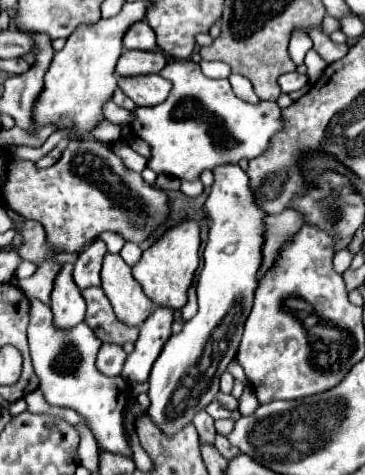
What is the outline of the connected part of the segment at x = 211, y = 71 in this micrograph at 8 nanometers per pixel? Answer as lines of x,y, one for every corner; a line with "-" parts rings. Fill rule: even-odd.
201,62
201,70
205,76
211,76
211,78
229,78
231,74
231,68
225,64
225,62

